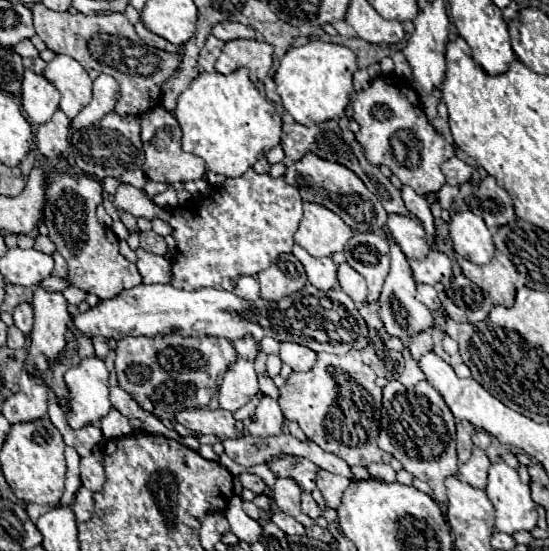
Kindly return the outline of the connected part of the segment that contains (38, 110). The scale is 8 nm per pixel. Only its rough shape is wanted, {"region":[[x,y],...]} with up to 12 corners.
{"region":[[24,73],[22,107],[32,123],[46,123],[60,93],[46,77]]}

